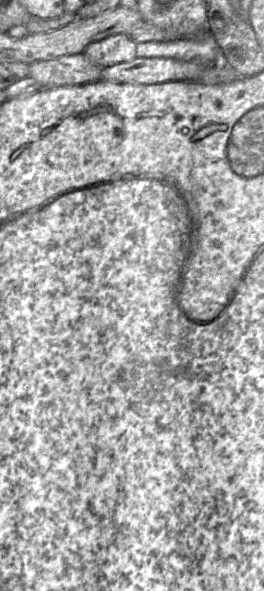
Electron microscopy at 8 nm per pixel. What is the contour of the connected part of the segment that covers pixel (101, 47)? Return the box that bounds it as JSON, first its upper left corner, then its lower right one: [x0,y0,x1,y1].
[83,33,137,67]

